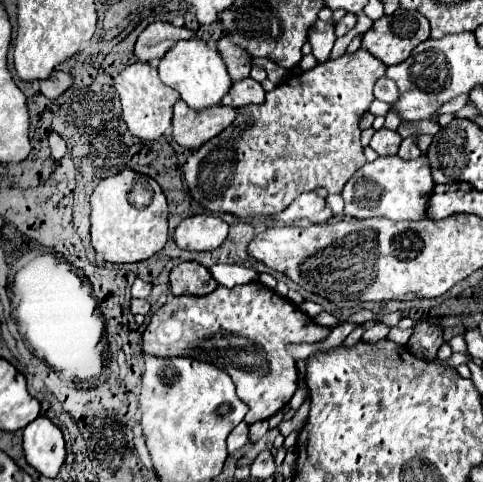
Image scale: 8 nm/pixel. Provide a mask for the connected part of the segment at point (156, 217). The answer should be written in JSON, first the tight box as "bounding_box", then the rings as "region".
{"bounding_box":[90,168,168,262],"region":[[[124,168],[114,176],[102,178],[90,196],[90,206],[92,246],[106,262],[140,262],[160,252],[168,242],[166,196],[160,184],[150,176]]]}

